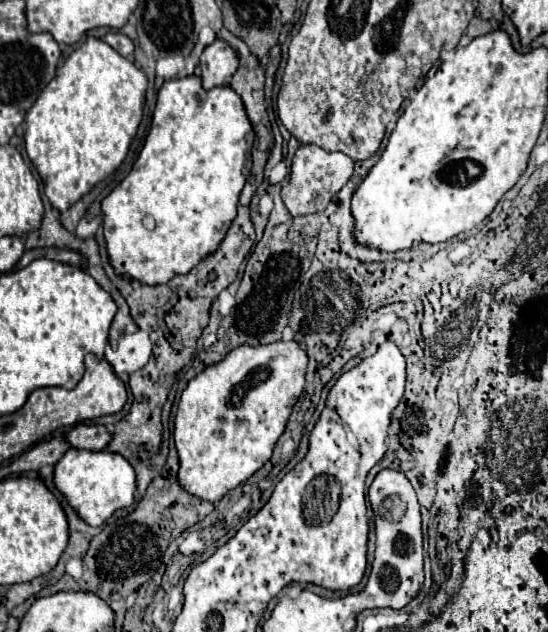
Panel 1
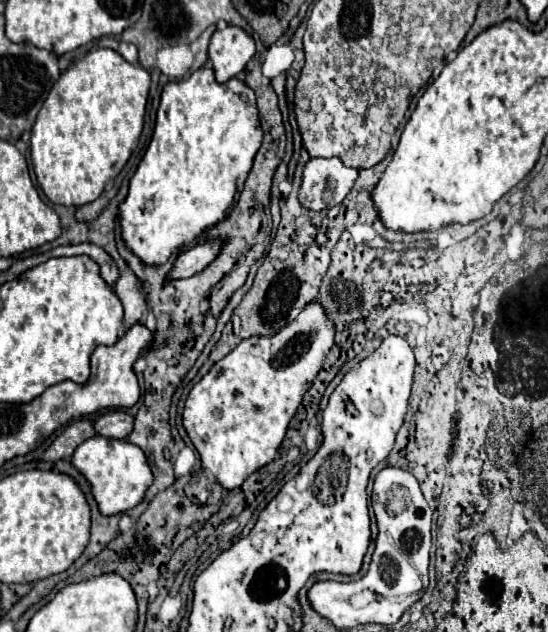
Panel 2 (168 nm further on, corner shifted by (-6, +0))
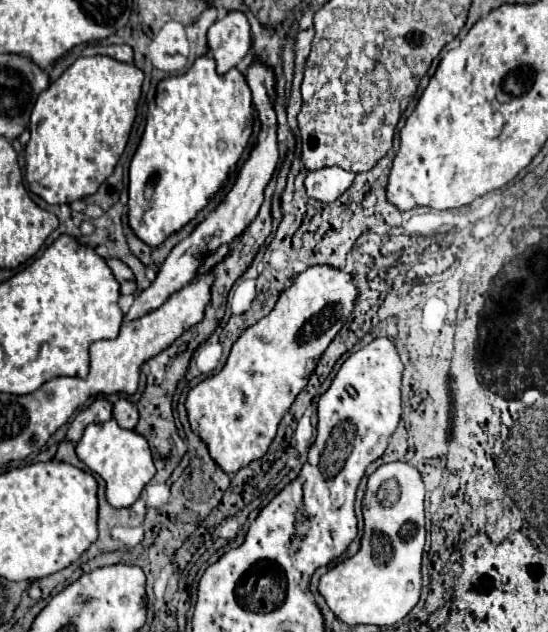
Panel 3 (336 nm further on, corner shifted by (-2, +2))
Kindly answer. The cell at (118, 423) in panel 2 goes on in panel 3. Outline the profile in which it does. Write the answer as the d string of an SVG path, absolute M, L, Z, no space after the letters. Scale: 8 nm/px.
M117 400L113 404L113 418L117 420L117 424L121 428L133 430L137 420L139 420L139 414L137 414L137 408L129 400Z

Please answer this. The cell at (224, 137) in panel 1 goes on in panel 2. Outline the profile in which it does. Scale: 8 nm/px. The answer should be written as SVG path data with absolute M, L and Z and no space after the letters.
M243 28L215 30L209 42L213 68L203 66L189 78L165 84L155 134L129 182L127 198L119 206L123 240L141 262L151 266L165 264L177 248L227 218L235 202L237 178L241 172L251 170L253 156L263 140L255 92L243 80L233 78L253 54L255 40Z

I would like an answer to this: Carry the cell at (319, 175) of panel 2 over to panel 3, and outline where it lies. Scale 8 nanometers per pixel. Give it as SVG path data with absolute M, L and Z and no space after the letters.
M325 166L307 174L305 188L309 198L329 204L335 202L353 184L353 178L355 178L353 172L347 172L339 166Z

